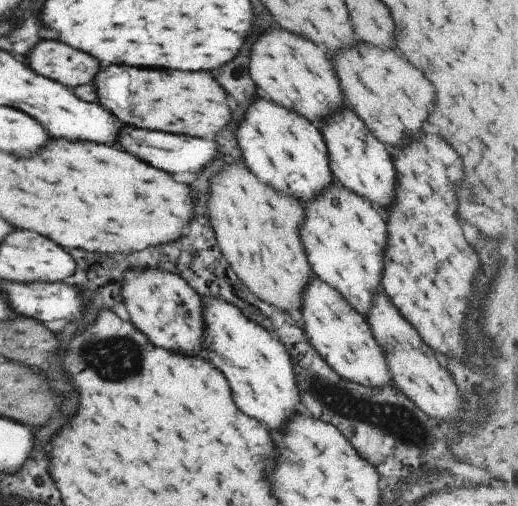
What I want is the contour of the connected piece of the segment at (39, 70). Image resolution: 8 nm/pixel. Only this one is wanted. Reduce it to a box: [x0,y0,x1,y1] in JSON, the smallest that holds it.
[23,39,102,90]

